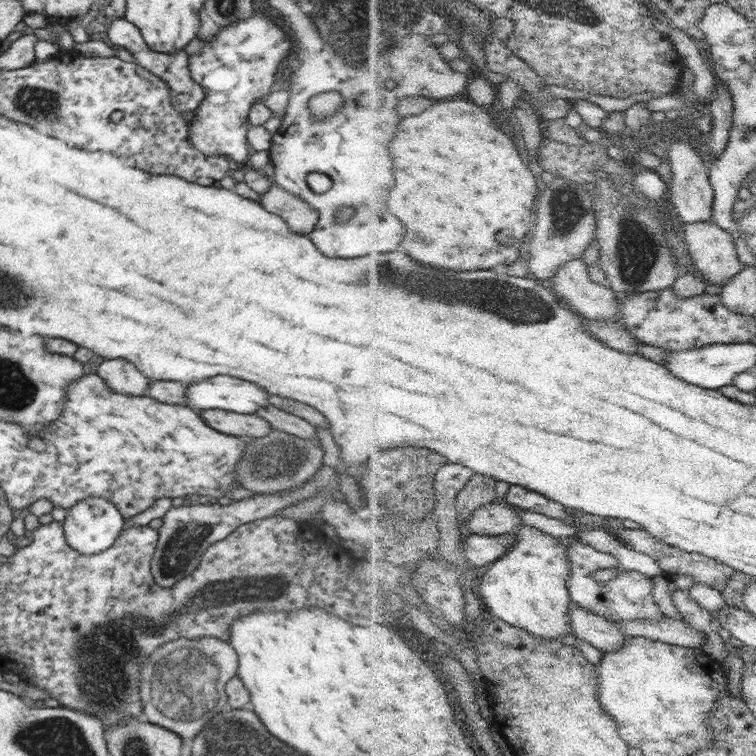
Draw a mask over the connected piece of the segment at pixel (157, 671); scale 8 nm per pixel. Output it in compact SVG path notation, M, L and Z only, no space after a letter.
M201 637L180 638L167 642L152 653L140 671L140 701L142 701L144 720L171 730L181 738L192 739L215 714L230 710L225 689L227 682L237 674L238 657L236 651L229 645L229 641Z

